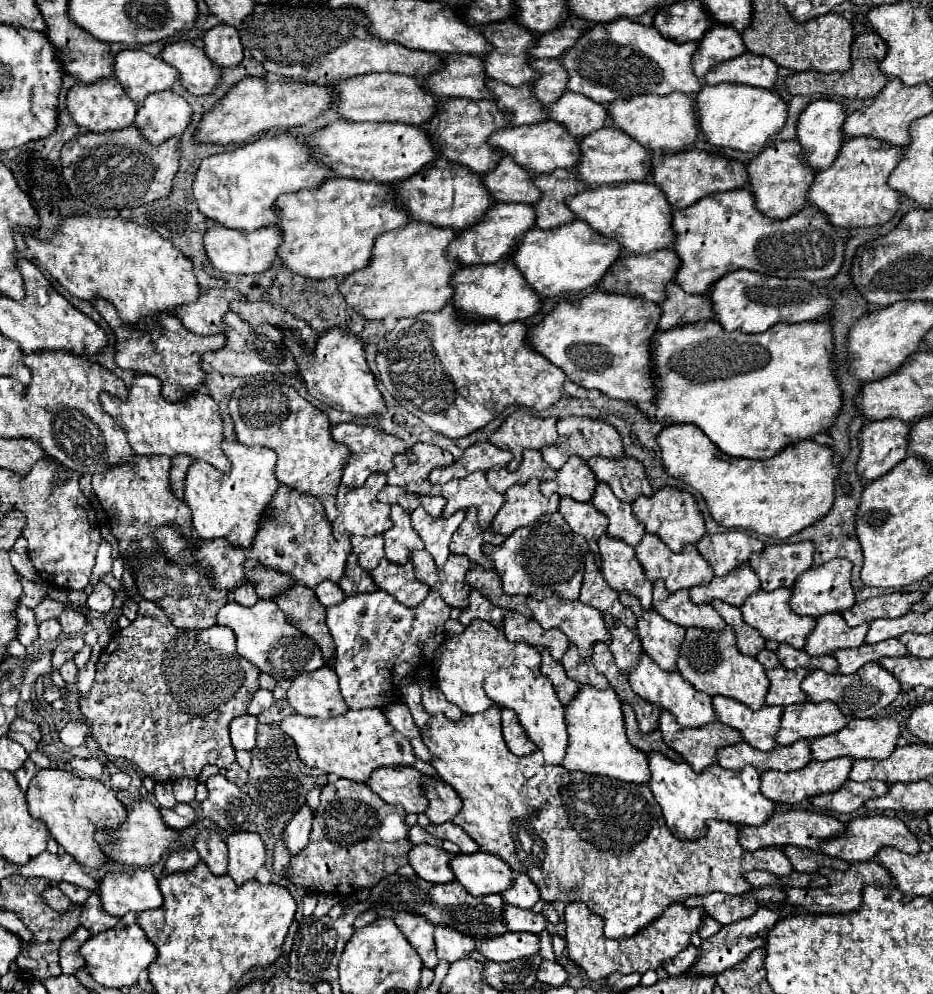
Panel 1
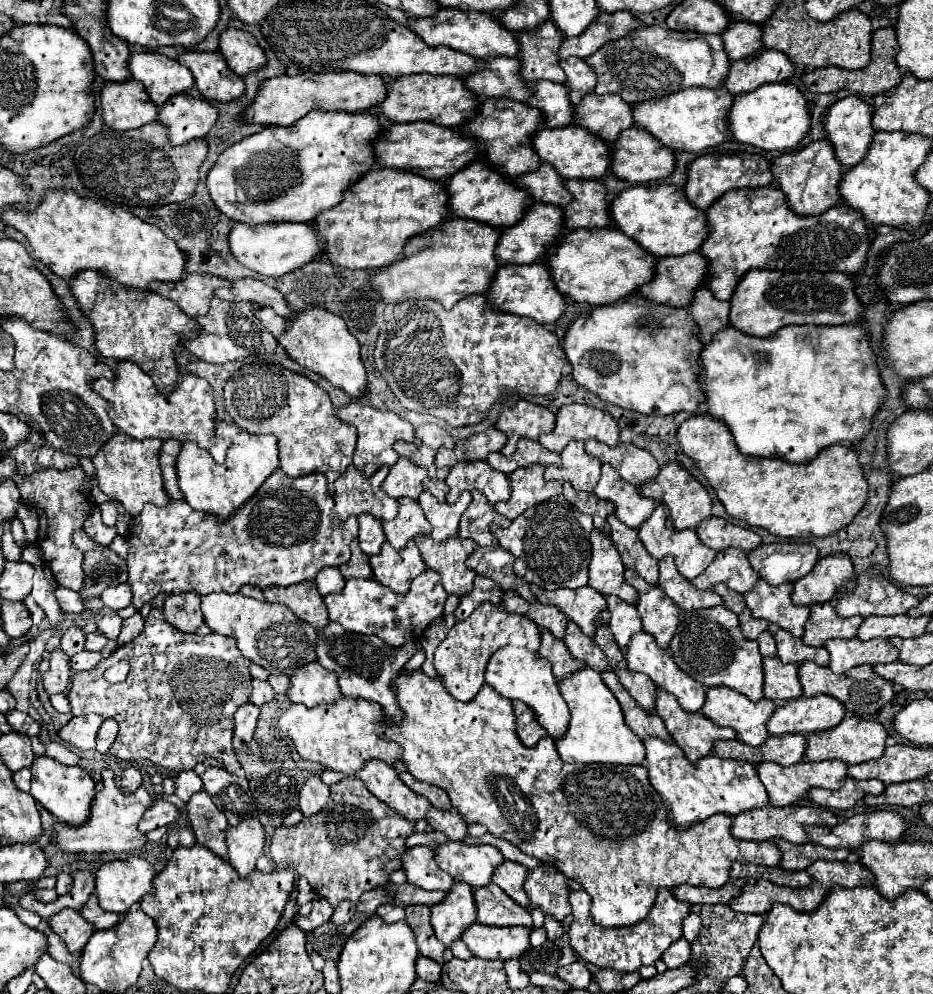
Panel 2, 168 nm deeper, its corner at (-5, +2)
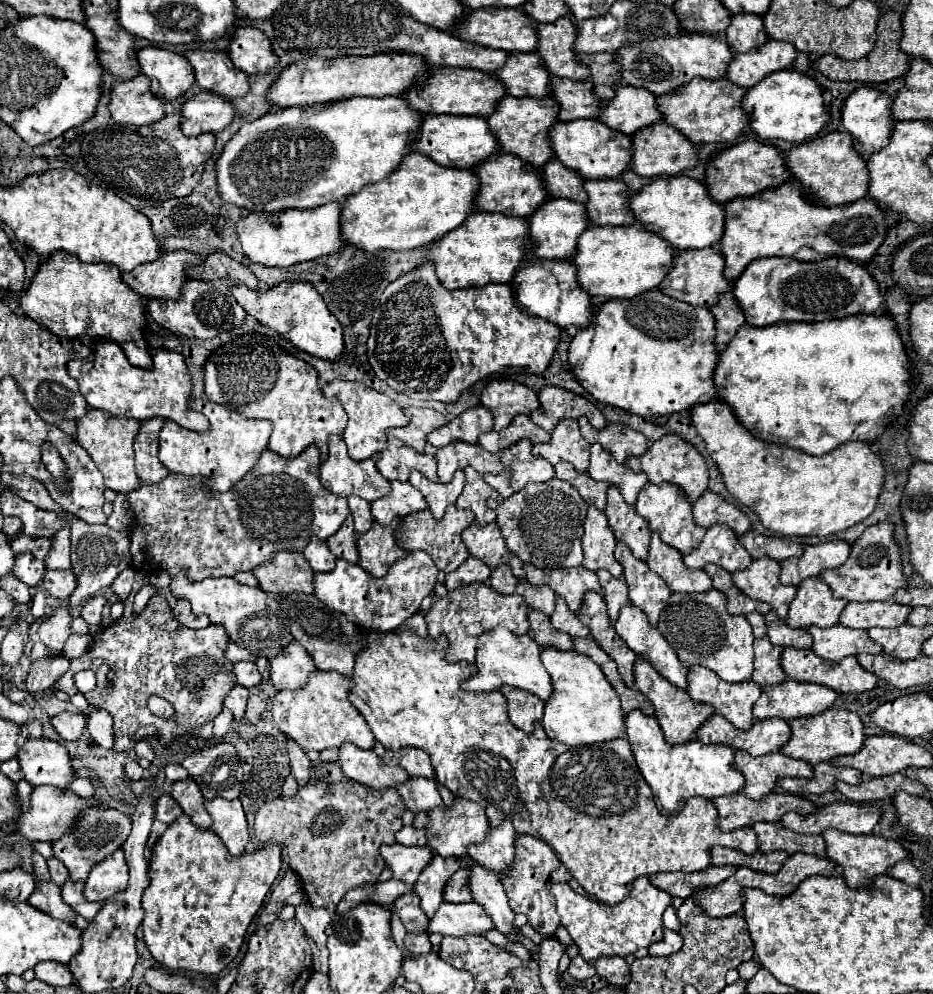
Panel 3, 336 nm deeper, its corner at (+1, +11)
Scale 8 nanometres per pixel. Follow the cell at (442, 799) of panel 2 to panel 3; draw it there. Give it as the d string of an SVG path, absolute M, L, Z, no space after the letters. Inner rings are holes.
M405 748L403 752L387 750L383 756L383 762L405 768L409 772L409 776L421 776L421 778L433 778L435 776L429 756L425 752L421 752L419 748Z

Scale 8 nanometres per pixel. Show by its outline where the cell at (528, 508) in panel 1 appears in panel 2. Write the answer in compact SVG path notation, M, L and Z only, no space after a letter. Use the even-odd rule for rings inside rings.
M527 465L525 469L515 469L515 473L511 473L509 479L513 487L511 497L495 505L497 513L509 519L515 519L527 507L537 505L539 501L547 501L561 493L559 481L543 479L543 465Z

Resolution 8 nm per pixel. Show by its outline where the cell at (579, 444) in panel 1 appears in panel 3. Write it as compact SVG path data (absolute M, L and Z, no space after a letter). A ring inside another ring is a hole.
M555 386L543 388L539 392L539 402L543 406L543 412L533 412L531 420L549 434L565 418L577 420L581 416L587 416L589 424L597 430L605 428L605 424L607 424L603 412L591 400L587 400L579 394L573 394L569 390L563 390L563 388L555 388Z

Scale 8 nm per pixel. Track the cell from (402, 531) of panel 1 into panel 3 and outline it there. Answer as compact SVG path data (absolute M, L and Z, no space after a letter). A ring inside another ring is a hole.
M391 482L389 496L371 502L371 514L383 526L387 526L393 518L403 518L411 512L421 512L425 508L425 498L409 482Z

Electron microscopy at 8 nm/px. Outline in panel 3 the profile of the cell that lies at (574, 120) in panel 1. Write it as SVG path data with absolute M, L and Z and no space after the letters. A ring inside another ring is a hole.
M615 84L613 90L615 90L613 100L603 102L601 112L597 116L597 120L607 124L609 128L631 136L639 128L651 126L661 120L661 112L657 110L655 104L655 94L643 88L623 84Z

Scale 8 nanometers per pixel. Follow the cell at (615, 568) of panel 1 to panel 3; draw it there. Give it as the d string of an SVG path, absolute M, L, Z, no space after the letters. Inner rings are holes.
M615 486L607 490L607 508L605 516L609 520L609 526L619 542L625 542L627 548L637 556L639 560L647 560L649 552L649 540L651 532L647 528L647 522L635 512L633 506L627 506L623 496Z

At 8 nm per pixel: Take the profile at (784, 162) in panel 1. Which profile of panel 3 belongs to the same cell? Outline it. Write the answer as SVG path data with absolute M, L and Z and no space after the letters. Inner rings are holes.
M829 132L791 148L785 154L785 164L803 184L803 190L809 194L809 198L821 202L823 206L855 202L867 194L869 176L865 170L865 160L853 150L851 136L847 132Z

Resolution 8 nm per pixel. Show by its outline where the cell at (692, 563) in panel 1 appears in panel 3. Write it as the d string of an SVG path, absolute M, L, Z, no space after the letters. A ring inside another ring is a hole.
M669 482L645 484L645 488L639 492L639 498L635 502L635 510L647 520L651 532L657 532L665 544L677 548L681 554L689 554L691 548L697 548L697 544L705 536L705 528L699 528L693 520L689 500L683 496L681 490L677 490L675 484Z

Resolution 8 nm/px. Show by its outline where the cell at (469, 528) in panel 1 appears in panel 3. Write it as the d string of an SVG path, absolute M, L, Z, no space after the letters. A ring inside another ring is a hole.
M465 468L463 472L467 476L467 484L465 484L461 496L457 498L455 506L459 510L471 510L475 514L477 524L481 524L481 526L491 524L495 520L495 512L487 506L487 500L495 498L501 504L503 498L491 486L487 486L485 480L473 468Z

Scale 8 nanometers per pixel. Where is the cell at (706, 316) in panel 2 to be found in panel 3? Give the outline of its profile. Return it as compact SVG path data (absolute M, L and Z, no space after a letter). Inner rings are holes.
M729 292L721 294L719 300L713 306L709 306L709 310L713 310L715 324L717 324L717 334L715 334L717 350L725 350L729 340L735 336L739 326L745 322L745 316Z

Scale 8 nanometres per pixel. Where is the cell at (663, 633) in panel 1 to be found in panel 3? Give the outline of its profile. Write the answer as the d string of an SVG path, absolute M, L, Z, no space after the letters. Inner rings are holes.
M617 542L615 558L619 560L619 564L625 570L623 574L625 574L627 586L629 586L631 604L641 608L647 614L649 624L657 626L659 614L671 596L669 586L665 584L665 580L661 580L661 576L651 572L645 562L637 560L629 552L629 548L625 548L623 542Z

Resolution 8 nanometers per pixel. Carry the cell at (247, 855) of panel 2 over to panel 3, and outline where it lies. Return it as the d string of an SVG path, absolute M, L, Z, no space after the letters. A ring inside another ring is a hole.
M213 798L211 802L205 802L205 806L213 818L213 832L221 838L229 854L233 856L243 854L245 844L249 842L249 828L241 802Z

